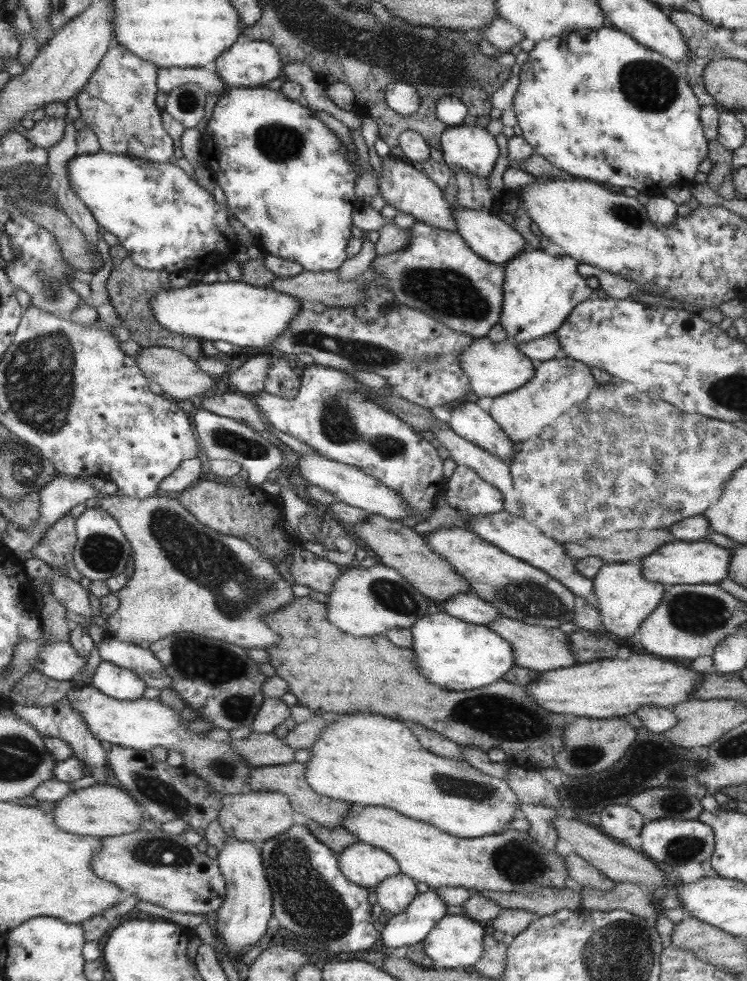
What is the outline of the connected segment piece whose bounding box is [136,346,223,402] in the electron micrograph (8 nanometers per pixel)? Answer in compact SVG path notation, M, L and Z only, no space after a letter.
M141 347L136 356L136 362L145 376L148 377L149 382L159 384L162 394L167 395L168 398L173 398L175 401L191 400L195 402L203 396L211 395L223 389L218 381L214 381L210 375L205 374L205 371L202 371L188 355L169 347Z

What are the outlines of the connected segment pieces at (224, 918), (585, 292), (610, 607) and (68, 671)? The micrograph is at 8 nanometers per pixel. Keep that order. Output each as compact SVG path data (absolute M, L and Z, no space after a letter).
M227 839L223 849L218 852L215 862L219 864L221 875L224 876L224 882L227 884L227 896L220 909L216 911L216 931L214 934L219 940L219 948L227 954L237 952L243 946L255 944L259 938L264 936L267 921L272 916L273 902L271 902L271 888L269 888L268 878L265 875L259 845L247 841L238 841L237 839Z
M541 248L521 250L503 267L504 300L499 326L505 330L506 338L513 338L516 343L531 342L555 333L580 302L595 296L596 290L588 286L587 278L577 274L575 259L559 251L547 256Z
M639 561L602 564L591 582L595 588L595 608L601 614L606 632L614 634L616 638L632 638L641 622L664 597L664 585L646 579L641 574Z
M53 641L41 647L36 668L60 682L72 681L87 668L87 657L81 657L69 641Z

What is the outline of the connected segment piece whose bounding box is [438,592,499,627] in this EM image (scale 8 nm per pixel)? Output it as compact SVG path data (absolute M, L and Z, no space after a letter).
M461 592L447 598L445 602L438 605L438 609L455 618L460 618L463 622L486 627L489 622L493 622L499 616L497 609L493 609L493 605L482 601L477 595L469 592Z

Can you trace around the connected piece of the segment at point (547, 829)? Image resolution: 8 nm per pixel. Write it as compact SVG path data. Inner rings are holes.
M519 804L518 809L523 812L525 820L529 821L528 833L545 849L553 849L557 841L557 833L553 827L553 816L559 813L553 807L539 804Z

